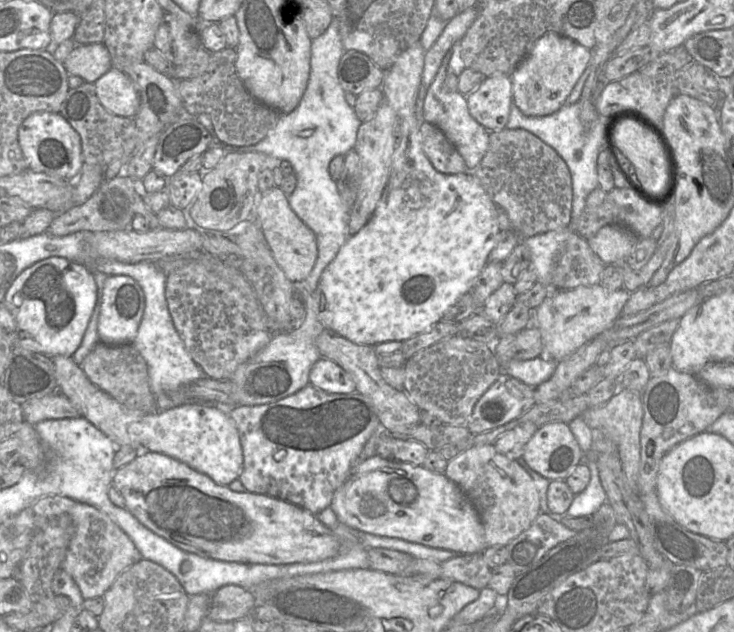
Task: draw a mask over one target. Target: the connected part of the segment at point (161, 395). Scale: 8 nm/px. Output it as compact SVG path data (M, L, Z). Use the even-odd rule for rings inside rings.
M105 260L102 263L97 263L94 271L101 271L108 276L130 276L142 288L145 297L145 308L137 335L132 343L147 363L150 387L157 400L157 410L165 410L191 402L190 399L186 399L182 389L188 384L203 378L205 374L188 353L182 338L174 327L165 296L167 274L155 261L123 263Z

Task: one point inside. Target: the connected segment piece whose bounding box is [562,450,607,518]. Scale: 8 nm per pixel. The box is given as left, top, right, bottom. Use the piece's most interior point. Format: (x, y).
(589, 501)

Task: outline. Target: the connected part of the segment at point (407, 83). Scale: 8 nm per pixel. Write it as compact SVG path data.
M420 41L401 52L392 67L385 70L381 90L384 100L394 109L398 117L398 129L401 139L397 143L392 156L390 177L378 205L367 224L356 234L350 235L340 248L336 257L322 272L316 289L309 295L309 307L314 310L317 319L324 325L325 330L347 338L348 340L365 345L375 345L386 341L404 341L423 332L434 323L441 320L443 314L458 300L459 297L470 292L475 279L488 263L488 255L496 244L496 237L500 232L498 224L499 208L485 191L481 183L470 171L459 174L444 174L437 171L422 147L420 126L422 122L416 116L416 100L421 86L424 70L425 50Z

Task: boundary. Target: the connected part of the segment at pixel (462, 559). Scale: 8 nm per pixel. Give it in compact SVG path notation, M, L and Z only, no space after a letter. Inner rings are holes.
M482 552L456 556L441 562L440 565L440 578L460 582L478 590L488 586L491 568L485 563Z

